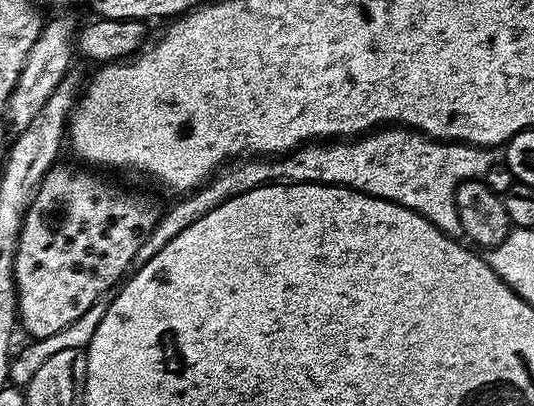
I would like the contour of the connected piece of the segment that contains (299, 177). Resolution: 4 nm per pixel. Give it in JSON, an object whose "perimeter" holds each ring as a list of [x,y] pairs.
{"perimeter":[[[392,125],[387,129],[365,133],[351,141],[313,141],[297,147],[295,151],[283,157],[244,157],[239,161],[232,161],[221,166],[208,182],[194,191],[187,192],[183,197],[177,198],[180,200],[169,211],[167,208],[161,214],[150,237],[146,237],[146,241],[142,241],[141,247],[138,248],[138,253],[134,253],[131,270],[142,269],[142,265],[146,265],[146,261],[151,261],[169,241],[174,241],[174,237],[178,237],[178,233],[182,233],[186,225],[194,225],[194,221],[198,221],[198,217],[206,217],[210,209],[250,189],[265,187],[268,183],[329,183],[335,187],[353,187],[355,191],[409,207],[414,213],[426,217],[426,221],[430,221],[442,234],[456,237],[462,232],[462,221],[458,221],[458,205],[456,204],[458,185],[471,179],[484,179],[488,170],[492,168],[494,162],[492,155],[493,152],[487,147],[475,147],[472,143],[445,143],[439,139],[430,139],[421,132]]]}

